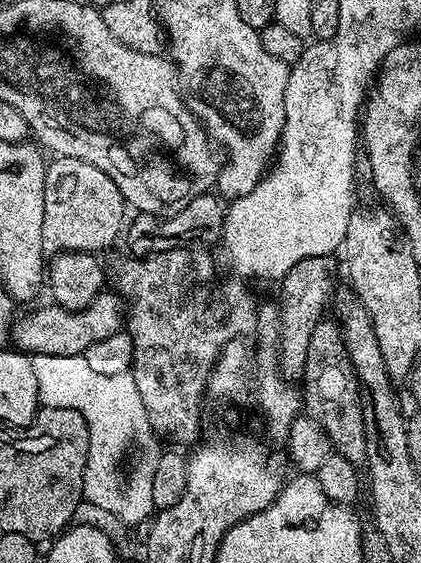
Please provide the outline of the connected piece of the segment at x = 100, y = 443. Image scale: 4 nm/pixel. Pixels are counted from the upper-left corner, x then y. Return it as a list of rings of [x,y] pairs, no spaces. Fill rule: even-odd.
[[[36,355],[31,359],[34,366],[35,378],[38,380],[41,403],[48,408],[77,410],[86,419],[90,435],[90,447],[87,450],[87,462],[82,478],[83,501],[110,512],[119,518],[123,525],[140,524],[144,520],[149,521],[155,513],[154,498],[151,485],[154,478],[154,466],[157,453],[153,442],[155,435],[149,426],[149,418],[142,401],[142,394],[138,391],[131,373],[122,375],[106,375],[95,372],[86,361],[84,355]],[[137,443],[148,451],[138,464],[133,468],[128,478],[124,481],[118,473],[130,446]]]

